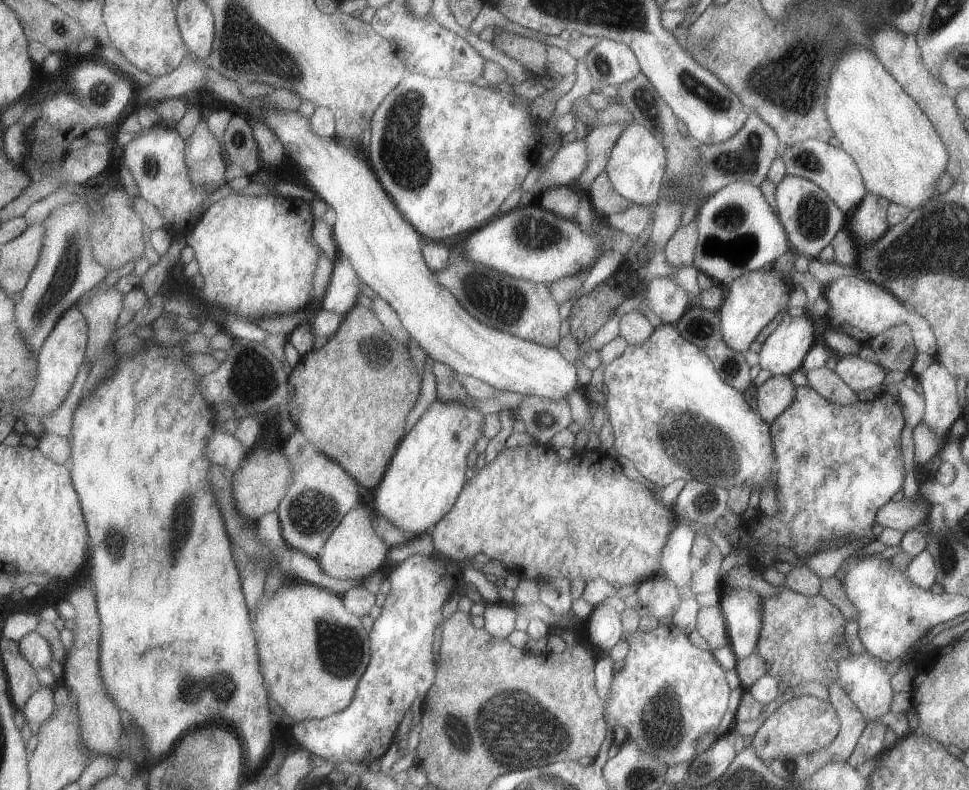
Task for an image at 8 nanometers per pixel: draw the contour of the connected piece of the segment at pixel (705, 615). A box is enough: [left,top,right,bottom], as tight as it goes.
[697,605,730,651]

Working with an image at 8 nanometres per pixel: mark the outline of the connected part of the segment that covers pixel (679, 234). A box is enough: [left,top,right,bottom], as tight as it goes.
[666,216,698,270]

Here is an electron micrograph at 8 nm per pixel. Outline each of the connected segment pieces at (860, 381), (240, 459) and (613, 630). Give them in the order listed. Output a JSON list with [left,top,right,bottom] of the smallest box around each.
[[833,354,887,393],[208,427,249,474],[587,604,624,652]]

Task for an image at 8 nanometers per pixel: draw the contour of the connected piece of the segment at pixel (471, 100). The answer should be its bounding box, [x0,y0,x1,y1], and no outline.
[370,73,544,242]

